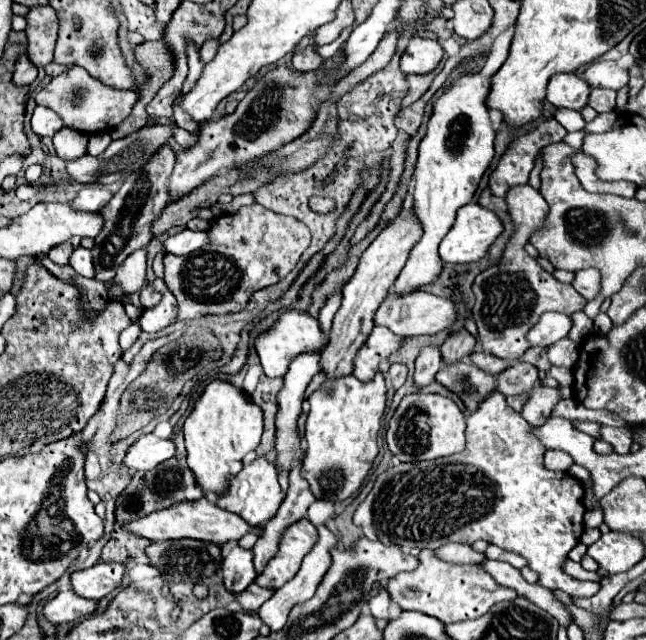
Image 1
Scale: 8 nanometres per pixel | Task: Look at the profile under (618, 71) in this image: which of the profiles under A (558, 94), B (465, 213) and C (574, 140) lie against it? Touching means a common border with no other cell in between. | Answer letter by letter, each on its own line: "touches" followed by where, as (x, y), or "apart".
A: touches (587, 84)
B: apart
C: apart

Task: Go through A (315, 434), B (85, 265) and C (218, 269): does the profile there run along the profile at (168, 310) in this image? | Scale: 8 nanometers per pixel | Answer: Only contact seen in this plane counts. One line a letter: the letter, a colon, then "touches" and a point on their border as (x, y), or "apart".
A: apart
B: apart
C: touches (173, 295)

